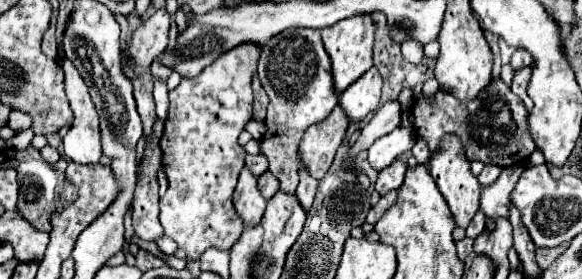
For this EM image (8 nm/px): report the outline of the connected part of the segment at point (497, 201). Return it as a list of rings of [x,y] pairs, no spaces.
[[[517,162],[513,166],[503,168],[501,178],[495,180],[491,186],[481,188],[481,210],[485,216],[505,216],[507,218],[507,202],[509,194],[515,188],[515,182],[519,180],[521,172],[527,167],[525,162]]]

